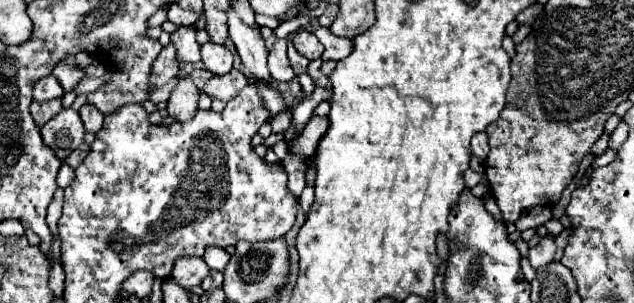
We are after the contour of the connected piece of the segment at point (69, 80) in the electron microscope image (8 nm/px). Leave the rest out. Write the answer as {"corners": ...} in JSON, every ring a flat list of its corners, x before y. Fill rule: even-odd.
{"corners":[[70,56,70,58,66,58,66,60,62,60,62,62,58,62,58,64,54,66,54,76,56,76,58,82,62,84,62,88,64,88,66,92,70,92,70,90,74,90,74,86,84,78,84,70,78,68,78,66,74,64,74,58]]}

